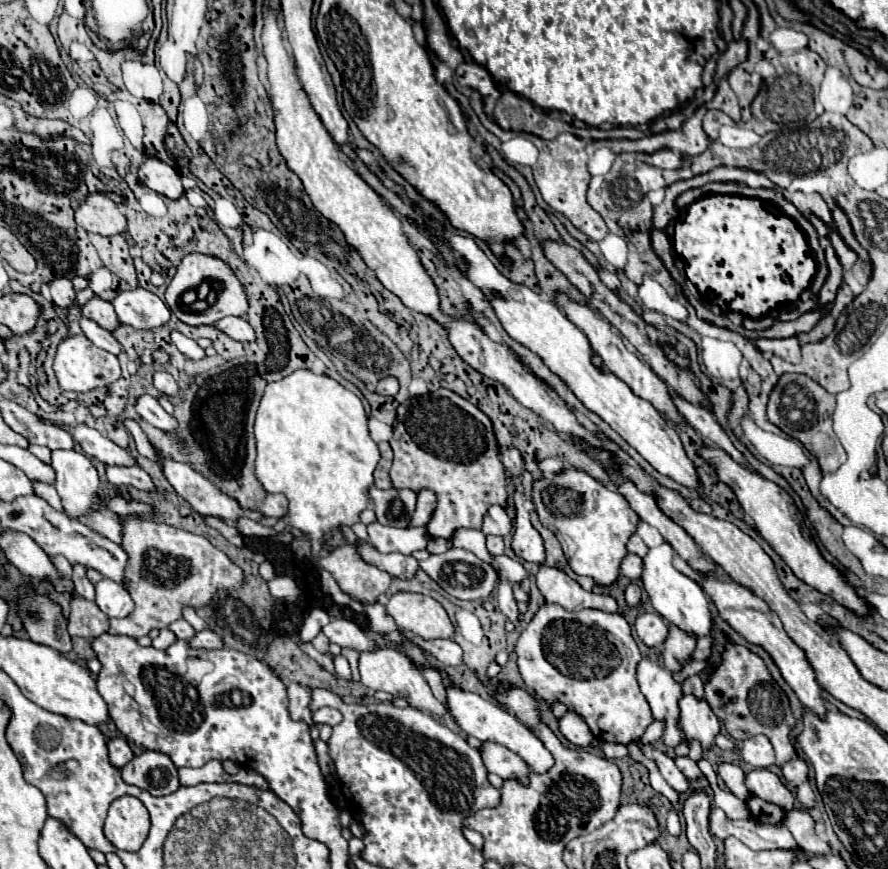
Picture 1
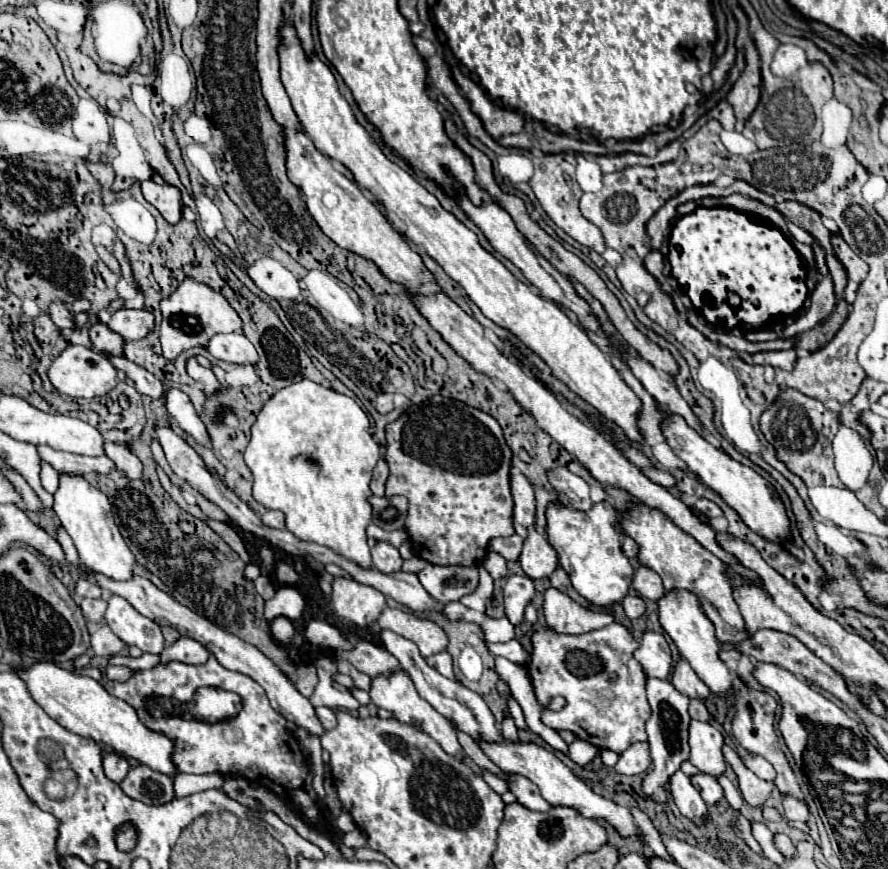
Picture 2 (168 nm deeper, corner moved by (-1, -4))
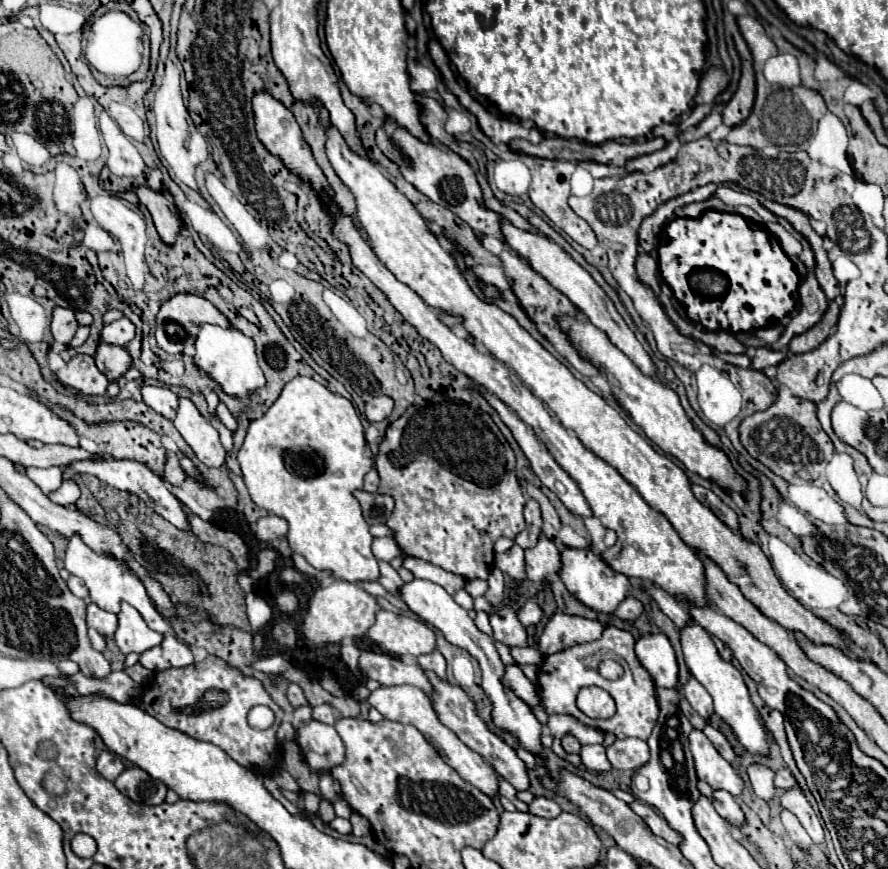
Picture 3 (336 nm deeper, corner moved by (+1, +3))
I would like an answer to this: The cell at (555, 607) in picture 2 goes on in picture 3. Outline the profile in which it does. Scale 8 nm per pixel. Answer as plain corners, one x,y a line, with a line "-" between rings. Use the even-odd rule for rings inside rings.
556,613
548,621
548,625
538,641
538,651
542,653
542,657
548,657
548,655
554,655
568,647
600,639
602,631
604,631
604,627
598,621

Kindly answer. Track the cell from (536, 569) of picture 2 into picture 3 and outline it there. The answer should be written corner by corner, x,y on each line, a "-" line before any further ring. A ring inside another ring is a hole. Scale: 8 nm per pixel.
540,537
538,545
532,547
532,551
526,551
526,575
530,581
542,581
560,569
560,551
550,539

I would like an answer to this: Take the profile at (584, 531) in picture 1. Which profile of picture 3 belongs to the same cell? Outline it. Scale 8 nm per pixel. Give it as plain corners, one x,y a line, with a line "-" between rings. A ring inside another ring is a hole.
566,547
562,551
562,569
558,575
566,589
570,591
570,595
574,595
582,605
594,609
596,613
614,613
618,605
626,599
630,587
626,575
616,575
616,571
604,567
604,563
600,563
600,557
594,555
590,549

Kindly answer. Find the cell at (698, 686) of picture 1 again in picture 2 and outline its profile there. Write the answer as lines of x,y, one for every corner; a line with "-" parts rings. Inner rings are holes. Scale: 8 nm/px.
692,698
690,700
690,716
696,720
710,720
710,714
702,702
702,698

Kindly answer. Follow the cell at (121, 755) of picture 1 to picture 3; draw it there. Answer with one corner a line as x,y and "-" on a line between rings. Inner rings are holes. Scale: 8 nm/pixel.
102,751
102,753
98,753
98,757
96,757
96,769
98,769
98,773
100,773
104,779
114,781
114,779
124,771
124,765
122,765
122,759
120,759
116,753
112,753
112,751

